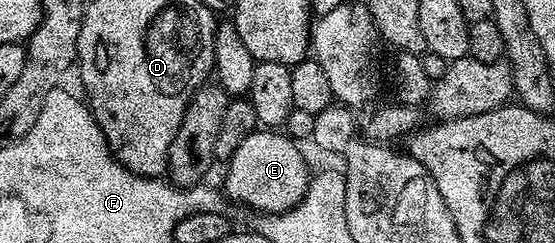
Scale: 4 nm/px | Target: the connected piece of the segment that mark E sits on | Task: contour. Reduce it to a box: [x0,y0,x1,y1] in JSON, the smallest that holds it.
[225,127,312,215]

